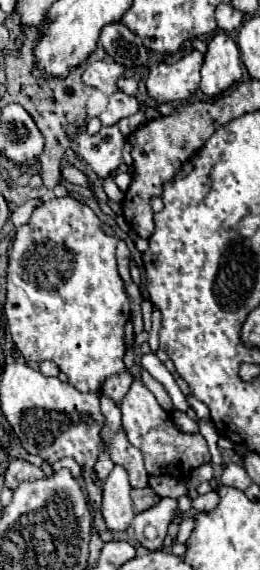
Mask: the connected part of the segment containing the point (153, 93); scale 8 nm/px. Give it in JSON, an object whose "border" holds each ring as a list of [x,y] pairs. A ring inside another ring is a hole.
{"border":[[[193,50],[173,64],[159,64],[147,78],[147,92],[155,102],[183,102],[191,98],[199,86],[199,70],[203,54]]]}

